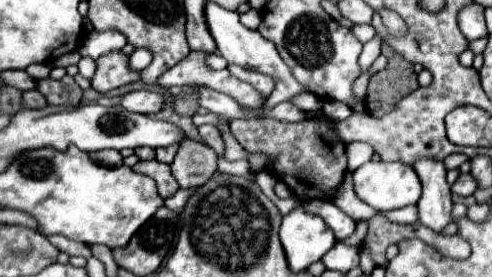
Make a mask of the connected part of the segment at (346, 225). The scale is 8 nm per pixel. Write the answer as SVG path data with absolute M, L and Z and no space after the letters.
M311 200L311 202L305 202L305 212L321 216L325 220L325 224L333 230L337 240L349 238L355 232L355 220L351 216L347 216L343 210L339 210L329 200Z

